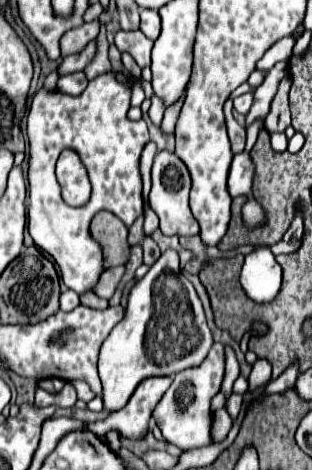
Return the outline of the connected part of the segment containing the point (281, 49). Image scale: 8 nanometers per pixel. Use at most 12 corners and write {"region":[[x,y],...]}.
{"region":[[283,37],[257,63],[269,71],[275,63],[289,61],[295,39]]}

